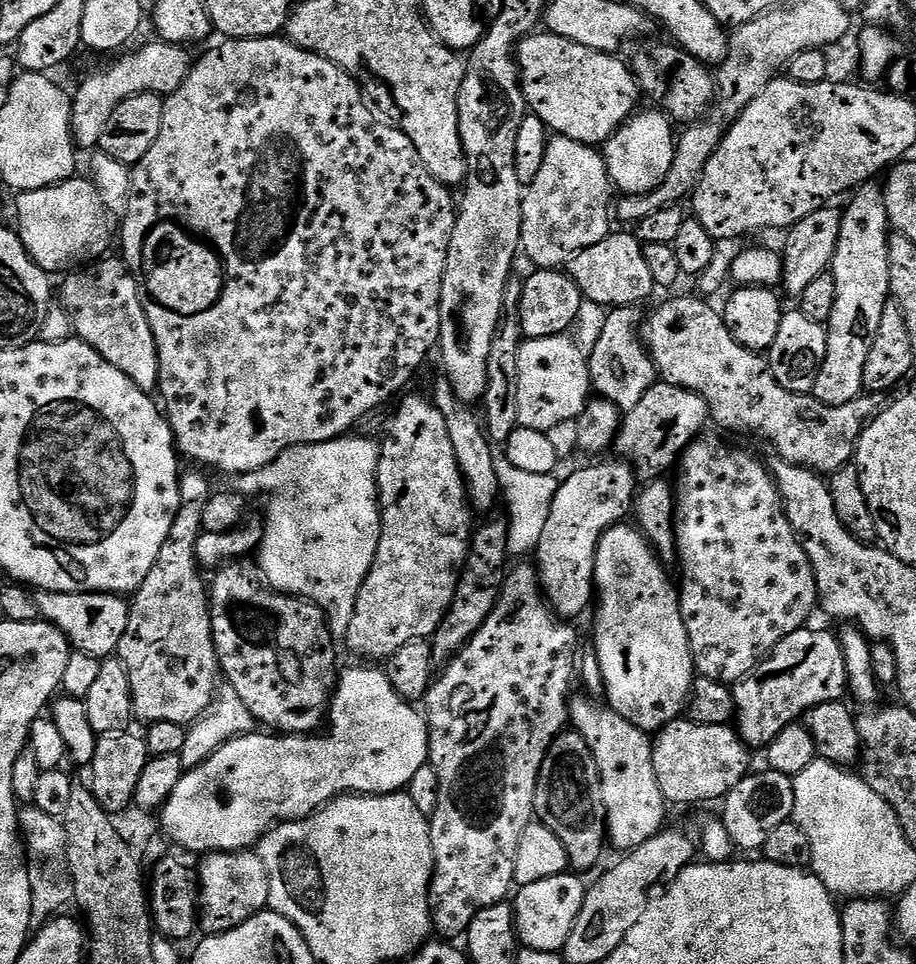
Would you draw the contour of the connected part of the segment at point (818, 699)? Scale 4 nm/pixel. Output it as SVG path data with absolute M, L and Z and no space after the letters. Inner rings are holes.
M812 627L799 628L782 638L743 680L736 681L732 688L736 703L734 724L745 744L767 746L786 726L797 723L814 706L827 700L845 699L848 671L839 635Z

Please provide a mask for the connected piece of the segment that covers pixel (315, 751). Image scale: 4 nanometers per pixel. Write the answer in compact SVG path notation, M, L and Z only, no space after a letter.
M360 662L357 668L348 668L345 672L343 669L339 673L336 682L336 691L332 693L326 720L329 725L332 723L332 729L329 730L328 736L320 736L321 734L269 734L264 730L253 730L228 740L214 754L206 757L198 767L187 769L183 778L178 782L178 787L175 788L174 794L170 794L167 804L162 809L165 828L163 828L163 831L170 837L171 843L181 849L197 854L248 850L253 846L259 845L260 838L268 833L269 828L274 828L285 820L302 820L304 817L310 816L312 813L317 812L318 809L323 808L324 805L329 804L330 801L335 800L337 796L345 794L385 796L387 792L398 792L407 789L410 778L414 778L415 772L422 770L422 766L429 763L428 722L425 713L415 703L404 700L400 696L383 667L367 668L364 662Z

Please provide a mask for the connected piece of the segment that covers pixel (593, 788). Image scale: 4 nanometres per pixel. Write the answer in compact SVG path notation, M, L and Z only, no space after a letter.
M561 732L544 753L534 794L534 806L535 819L550 826L562 838L569 865L580 874L590 871L599 862L604 844L606 848L608 815L602 798L602 778L598 762L580 732Z

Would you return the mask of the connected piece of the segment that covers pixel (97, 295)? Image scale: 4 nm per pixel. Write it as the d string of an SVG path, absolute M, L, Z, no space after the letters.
M104 258L93 259L88 262L93 264L85 263L63 277L62 306L70 314L75 335L79 339L98 350L110 363L121 368L134 381L136 387L155 389L160 383L160 359L154 330L150 328L144 309L140 281L123 259L100 259Z

